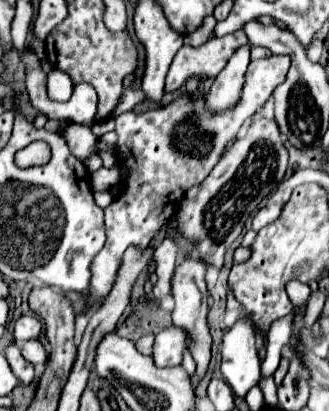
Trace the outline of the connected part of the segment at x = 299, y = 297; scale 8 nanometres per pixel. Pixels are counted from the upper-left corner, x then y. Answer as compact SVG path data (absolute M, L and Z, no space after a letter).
M289 280L287 282L287 294L289 294L293 306L301 306L303 308L307 298L309 298L309 286L299 282L299 280Z

